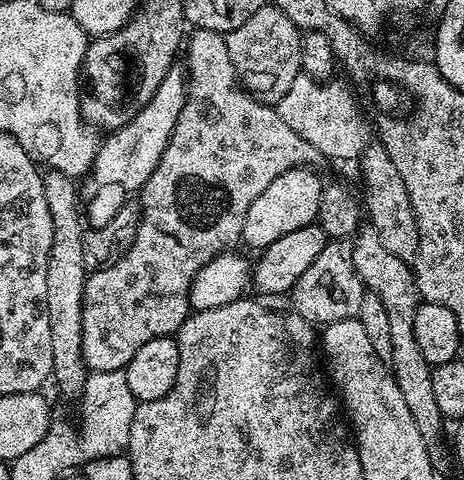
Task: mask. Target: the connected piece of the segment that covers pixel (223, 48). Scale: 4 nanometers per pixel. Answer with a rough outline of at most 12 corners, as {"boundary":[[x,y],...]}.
{"boundary":[[190,32],[187,104],[125,254],[83,287],[88,372],[192,314],[200,269],[322,153]]}

